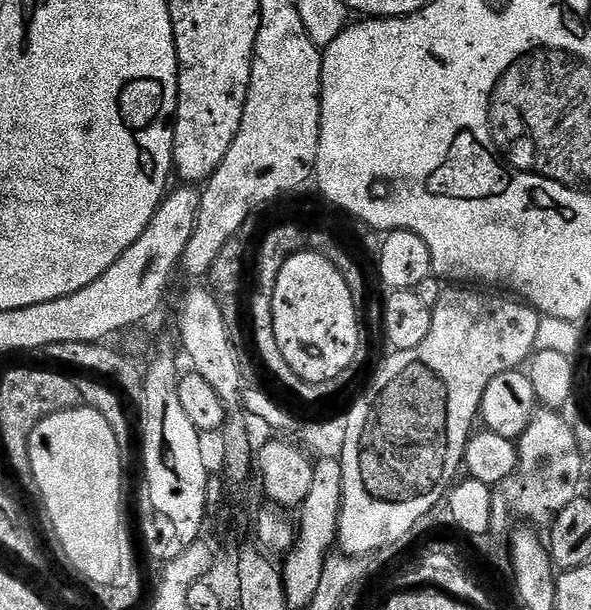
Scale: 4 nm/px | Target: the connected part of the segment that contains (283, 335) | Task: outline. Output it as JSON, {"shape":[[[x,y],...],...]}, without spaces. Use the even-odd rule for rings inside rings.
{"shape":[[[305,250],[289,256],[274,286],[273,324],[282,358],[290,362],[290,370],[294,370],[298,378],[306,382],[330,382],[338,378],[342,370],[355,365],[356,355],[360,352],[360,316],[356,308],[358,301],[351,297],[350,286],[335,259],[317,250]]]}

